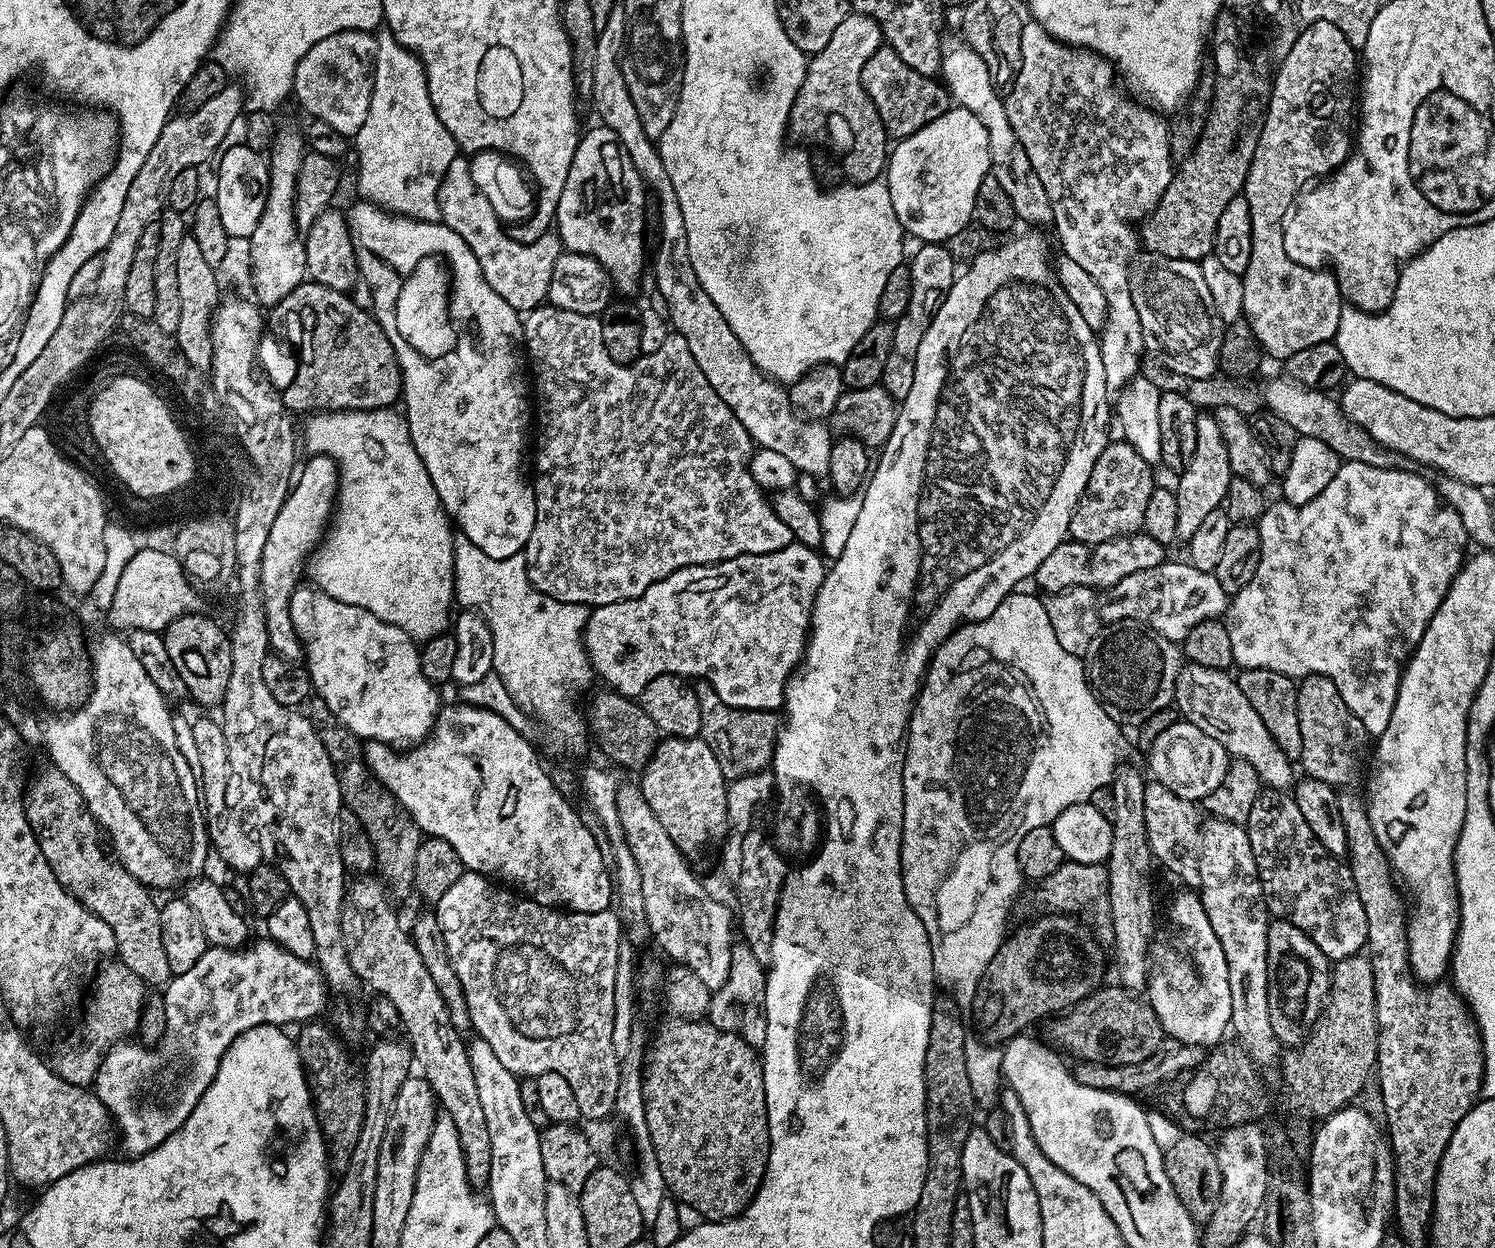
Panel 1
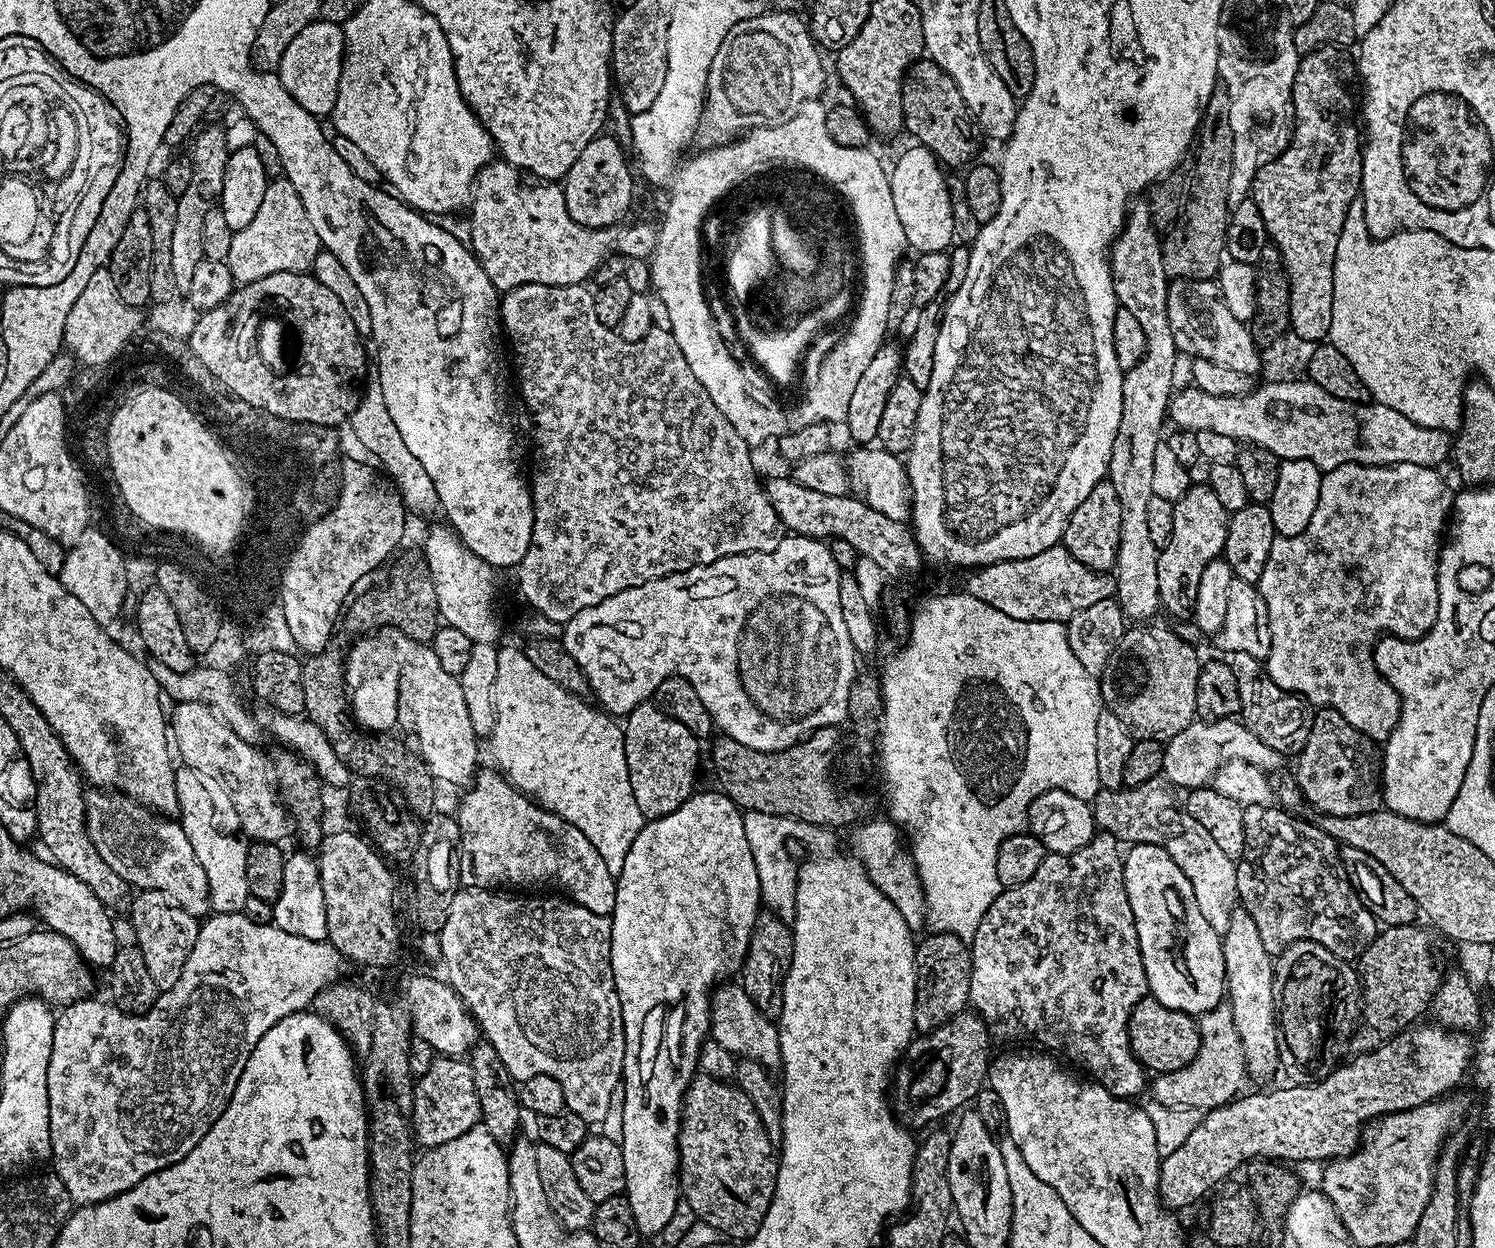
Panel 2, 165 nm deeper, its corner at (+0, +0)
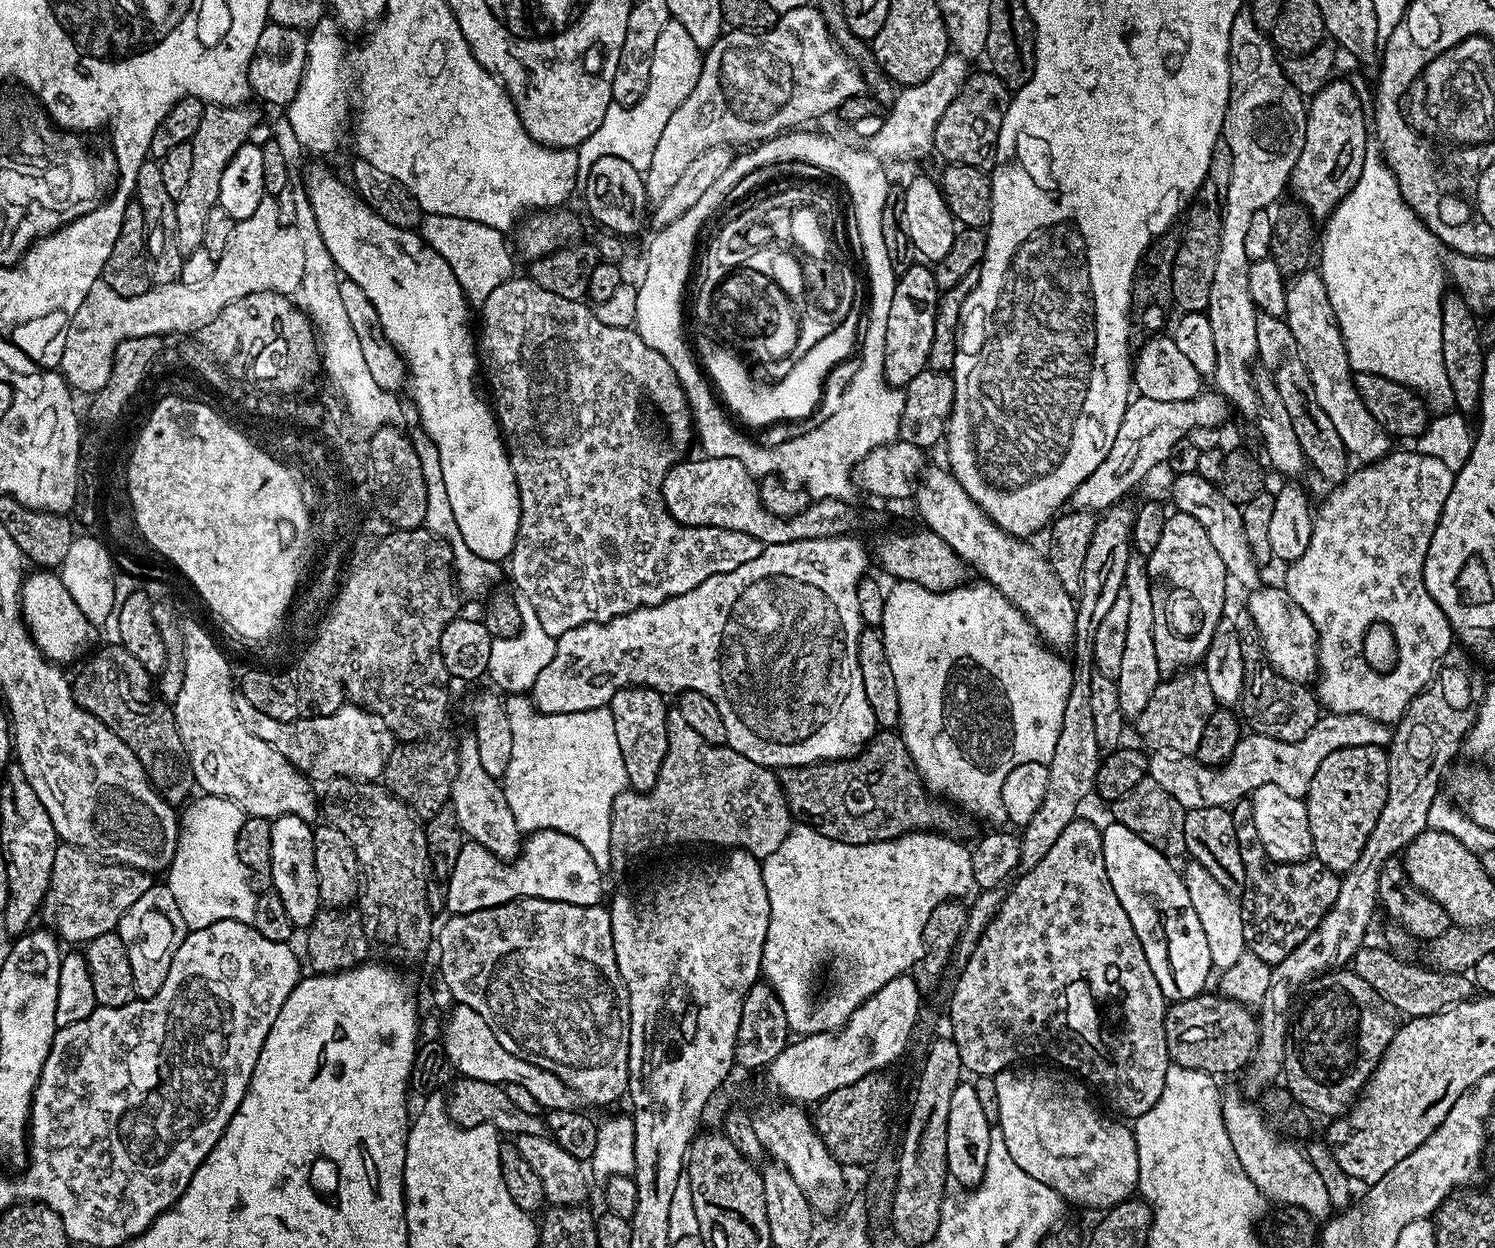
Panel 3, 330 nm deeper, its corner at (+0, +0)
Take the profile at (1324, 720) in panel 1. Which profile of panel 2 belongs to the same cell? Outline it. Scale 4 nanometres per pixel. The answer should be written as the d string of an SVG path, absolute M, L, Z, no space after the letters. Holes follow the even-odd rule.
M1321 707L1313 715L1310 738L1306 738L1306 746L1295 764L1296 785L1303 799L1317 808L1317 813L1350 816L1381 807L1382 780L1378 775L1377 745L1362 734L1362 730L1350 726L1350 722L1333 708Z

